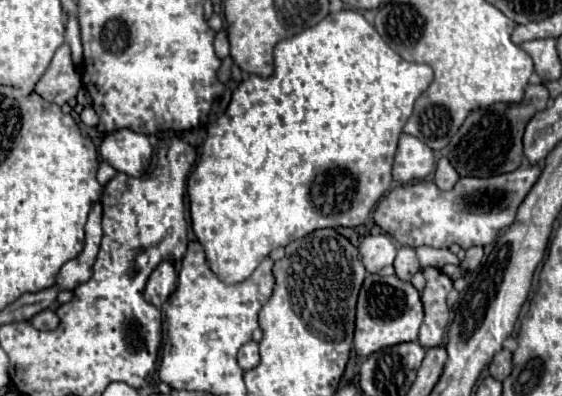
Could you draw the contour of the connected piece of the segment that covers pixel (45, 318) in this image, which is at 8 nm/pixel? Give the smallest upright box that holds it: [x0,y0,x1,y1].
[29,309,59,331]

